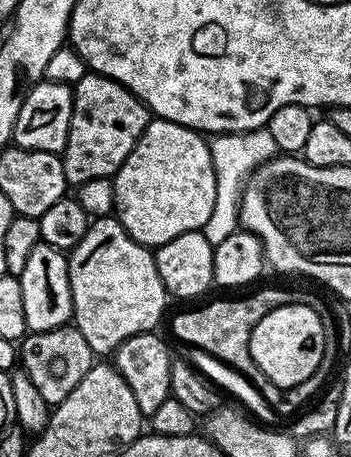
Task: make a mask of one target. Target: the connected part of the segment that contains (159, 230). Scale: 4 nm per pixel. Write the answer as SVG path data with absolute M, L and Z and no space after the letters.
M153 117L149 121L138 144L134 144L130 156L126 156L112 178L116 205L114 216L138 244L149 248L158 247L174 240L174 236L182 236L182 232L203 230L206 220L210 220L210 212L214 212L216 177L208 143L209 139L199 130L174 124L165 118Z

